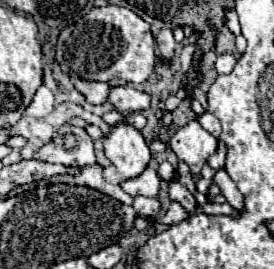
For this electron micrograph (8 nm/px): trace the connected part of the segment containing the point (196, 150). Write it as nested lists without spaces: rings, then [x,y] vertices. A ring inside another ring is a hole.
[[[191,121],[171,137],[169,147],[183,163],[189,165],[191,175],[199,175],[201,167],[207,163],[207,157],[215,153],[217,139],[197,121]]]

